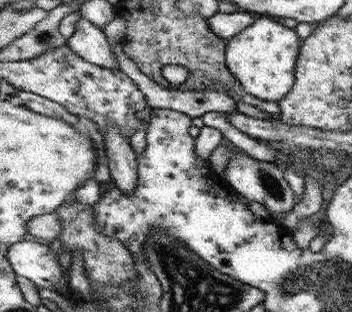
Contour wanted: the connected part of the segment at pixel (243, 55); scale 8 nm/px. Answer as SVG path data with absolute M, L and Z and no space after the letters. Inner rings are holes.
M262 16L228 41L227 69L242 85L245 93L259 100L278 103L294 87L293 71L297 67L301 47L295 30L285 27L281 20Z

